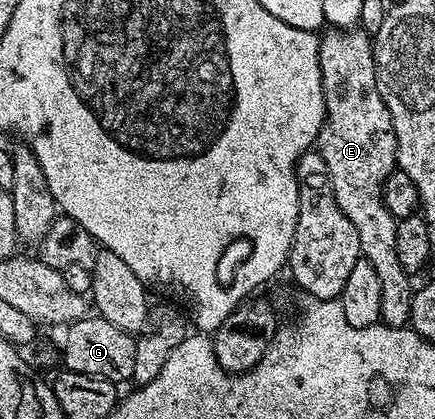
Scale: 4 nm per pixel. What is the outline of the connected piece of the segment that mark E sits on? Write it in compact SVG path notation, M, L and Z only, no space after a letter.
M332 28L329 29L328 35L320 38L320 67L322 68L322 88L324 89L324 126L320 129L320 137L318 139L318 153L320 158L326 164L328 175L330 176L330 184L334 192L334 200L338 200L338 208L342 208L342 212L346 216L346 220L350 220L350 224L354 224L354 228L358 232L358 244L360 245L360 253L366 259L370 260L370 265L374 267L374 272L378 276L378 281L382 284L382 308L380 309L380 322L385 326L403 326L409 325L412 316L412 296L414 293L413 279L402 268L402 264L398 261L396 224L398 219L390 212L390 208L386 208L384 203L384 181L386 181L392 171L397 169L396 164L396 137L394 136L394 128L390 120L390 112L386 108L386 104L382 100L382 96L378 92L378 84L376 83L376 61L372 55L372 38L360 28Z

